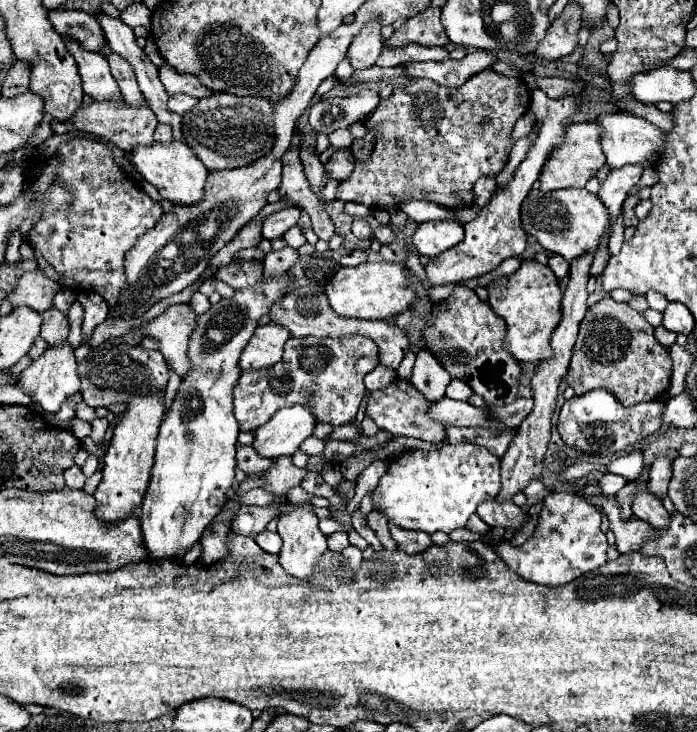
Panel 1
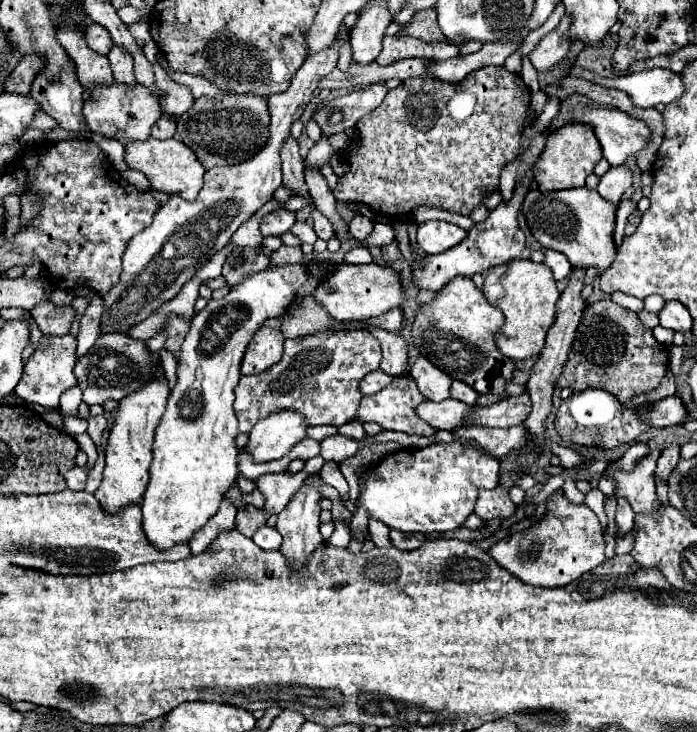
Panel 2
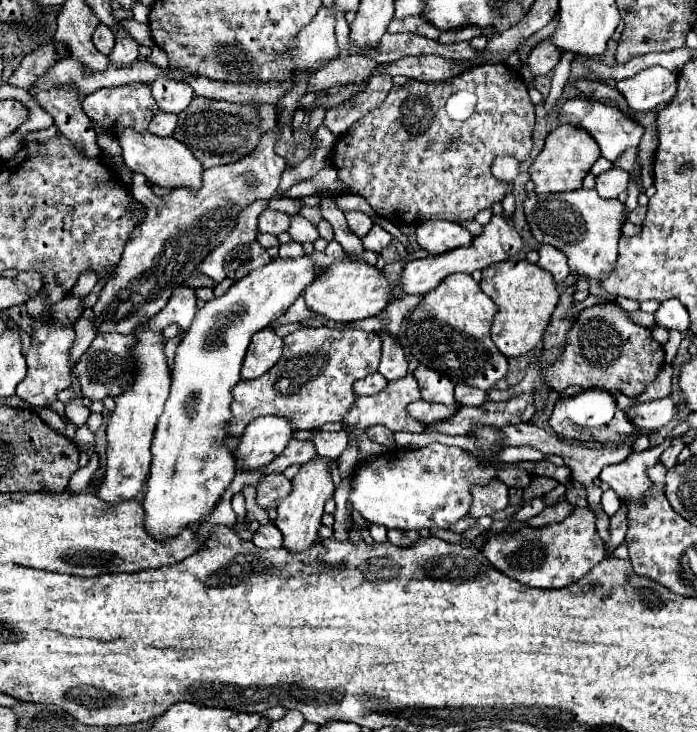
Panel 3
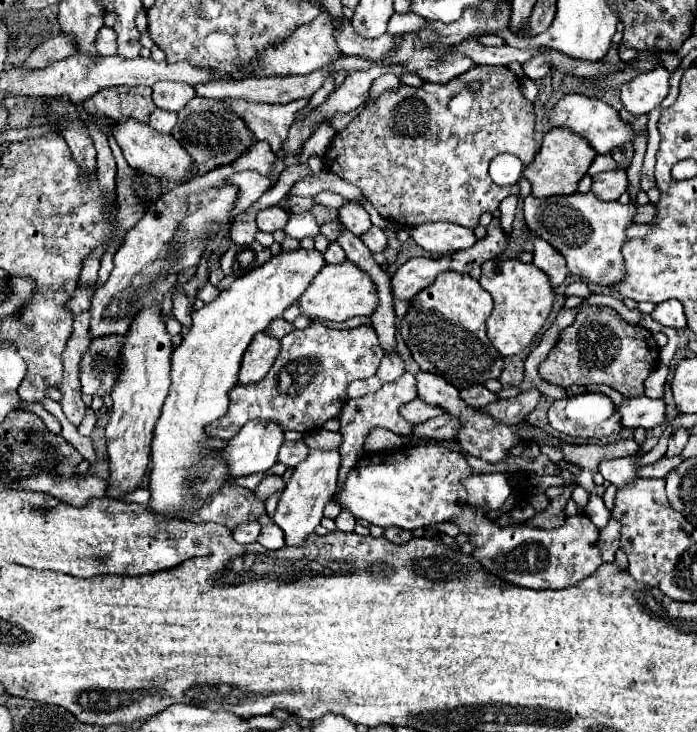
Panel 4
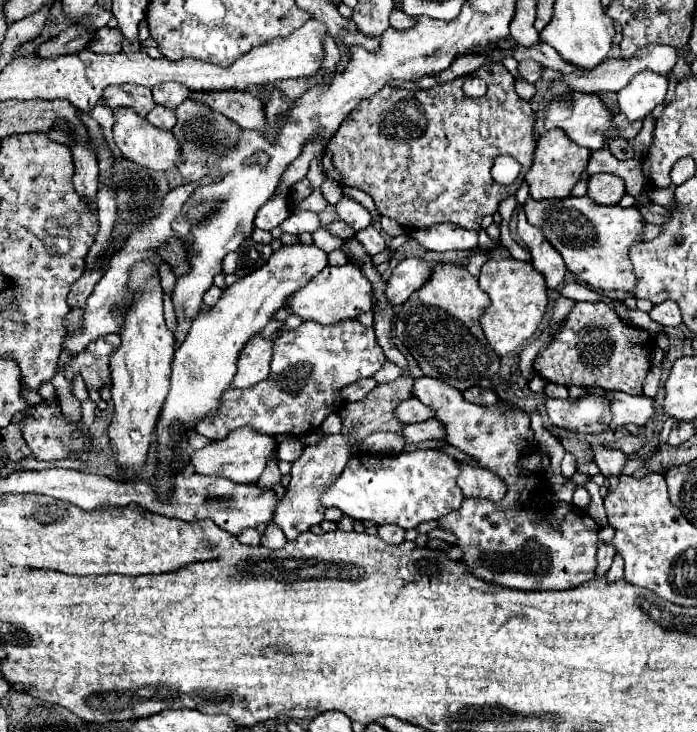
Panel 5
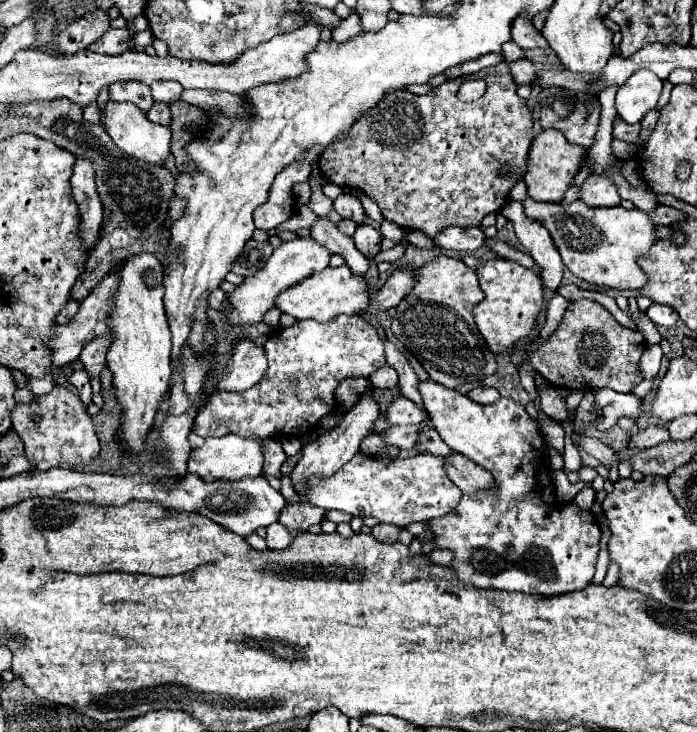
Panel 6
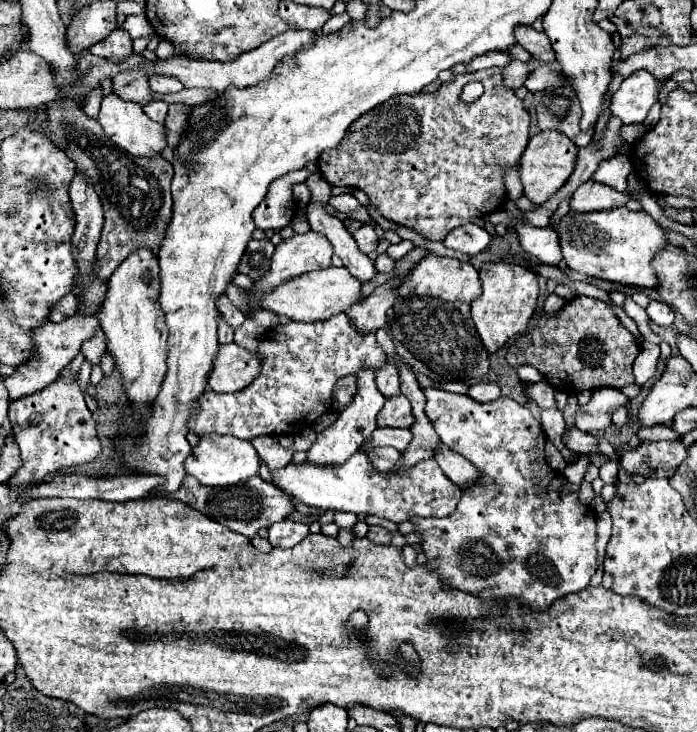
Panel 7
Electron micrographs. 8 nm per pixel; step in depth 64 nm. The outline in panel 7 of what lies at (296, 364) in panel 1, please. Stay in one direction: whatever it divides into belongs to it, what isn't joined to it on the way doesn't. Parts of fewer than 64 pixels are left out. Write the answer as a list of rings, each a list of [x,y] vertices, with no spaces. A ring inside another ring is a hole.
[[[336,314],[324,322],[288,322],[272,328],[264,334],[258,346],[258,354],[262,358],[262,370],[252,384],[248,384],[240,392],[218,394],[204,392],[196,400],[196,410],[192,418],[188,418],[188,430],[196,436],[204,434],[232,434],[242,440],[250,440],[260,434],[298,434],[310,428],[316,418],[320,418],[332,404],[332,388],[338,378],[348,374],[356,374],[362,366],[378,370],[384,366],[386,356],[376,344],[374,334],[360,336],[346,314]]]

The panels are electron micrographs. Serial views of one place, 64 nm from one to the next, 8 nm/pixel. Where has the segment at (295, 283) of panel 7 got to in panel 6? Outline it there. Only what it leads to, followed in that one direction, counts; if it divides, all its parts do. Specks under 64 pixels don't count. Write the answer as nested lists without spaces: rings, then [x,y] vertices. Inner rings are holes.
[[[346,264],[340,268],[328,266],[322,272],[312,274],[312,278],[306,278],[304,282],[290,286],[276,298],[276,308],[280,308],[284,314],[294,316],[296,320],[312,318],[316,322],[328,322],[336,314],[358,314],[366,310],[366,306],[368,306],[368,284],[364,278],[354,276]]]

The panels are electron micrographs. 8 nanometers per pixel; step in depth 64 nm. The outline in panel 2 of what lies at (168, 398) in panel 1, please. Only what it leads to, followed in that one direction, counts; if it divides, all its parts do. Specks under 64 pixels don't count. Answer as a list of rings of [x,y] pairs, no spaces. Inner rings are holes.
[[[162,348],[159,351],[159,355],[161,357],[164,374],[166,376],[166,379],[168,380],[170,389],[172,389],[175,386],[177,380],[177,360],[175,359],[174,355],[165,348]]]

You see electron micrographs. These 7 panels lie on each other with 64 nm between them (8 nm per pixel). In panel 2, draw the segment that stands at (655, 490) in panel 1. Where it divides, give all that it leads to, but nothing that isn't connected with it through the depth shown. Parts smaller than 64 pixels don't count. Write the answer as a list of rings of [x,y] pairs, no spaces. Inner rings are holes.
[[[670,444],[658,458],[658,468],[656,468],[656,476],[662,480],[668,480],[670,472],[676,468],[680,460],[680,444]]]

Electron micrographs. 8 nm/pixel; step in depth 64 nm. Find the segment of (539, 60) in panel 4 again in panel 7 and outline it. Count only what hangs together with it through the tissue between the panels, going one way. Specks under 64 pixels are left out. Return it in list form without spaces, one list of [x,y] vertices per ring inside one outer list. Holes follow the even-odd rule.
[[[512,60],[506,68],[504,68],[504,86],[516,90],[524,84],[524,80],[528,78],[530,74],[530,64],[526,62],[518,62],[518,60]]]

